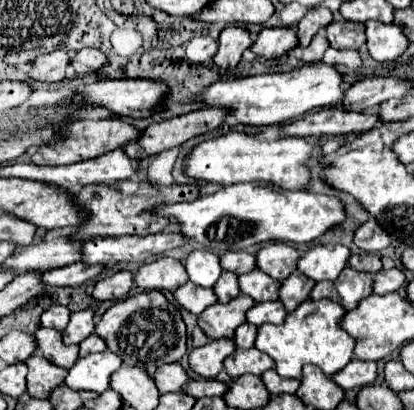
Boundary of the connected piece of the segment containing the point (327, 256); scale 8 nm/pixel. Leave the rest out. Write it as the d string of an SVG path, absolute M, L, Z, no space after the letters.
M318 244L298 260L298 270L316 282L336 280L348 262L348 256L350 250L342 244Z

